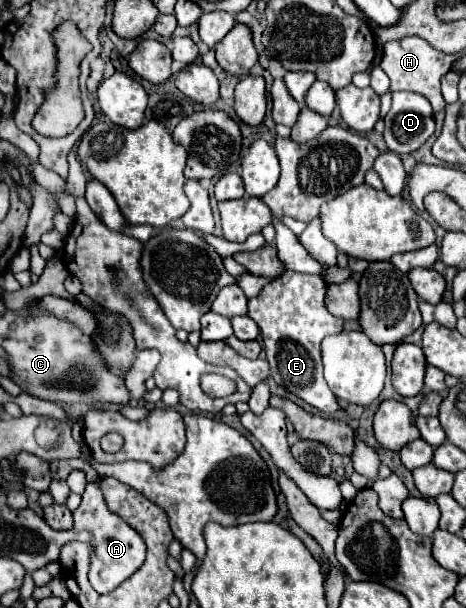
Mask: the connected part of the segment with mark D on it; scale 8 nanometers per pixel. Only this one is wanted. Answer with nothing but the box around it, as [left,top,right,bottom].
[385,91,435,153]

